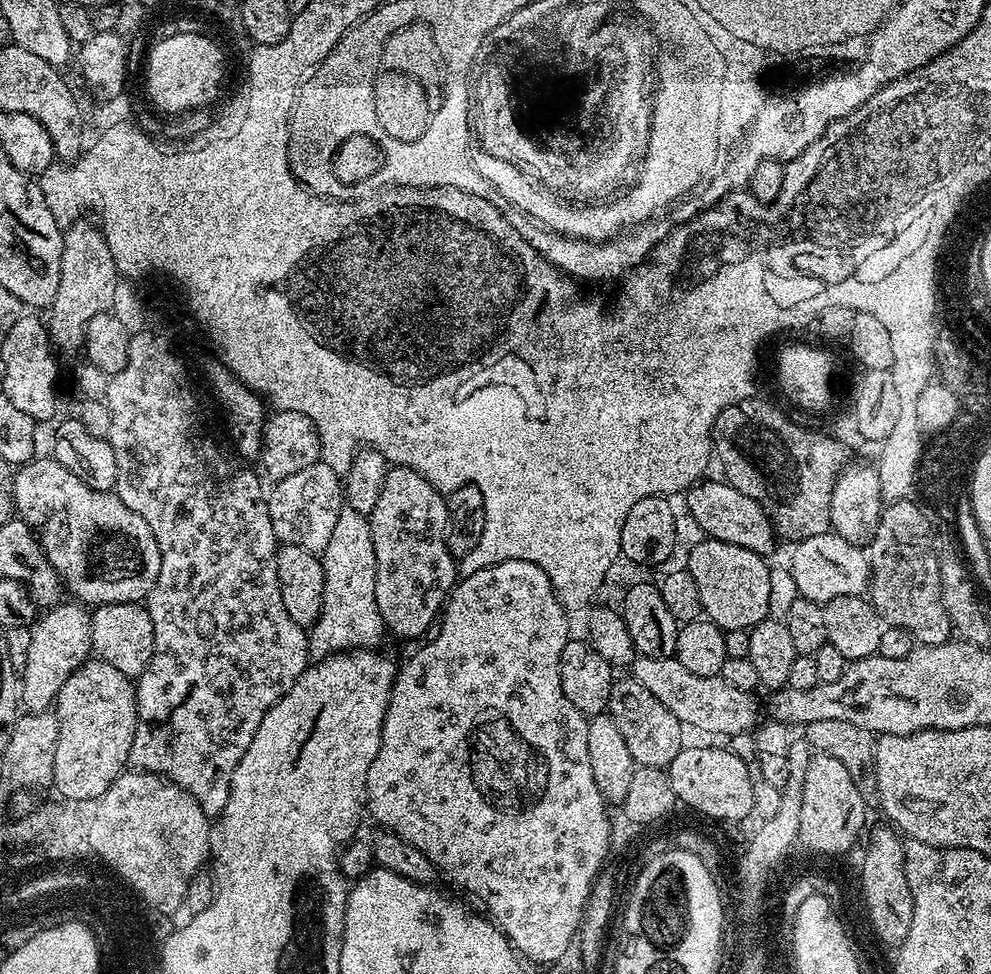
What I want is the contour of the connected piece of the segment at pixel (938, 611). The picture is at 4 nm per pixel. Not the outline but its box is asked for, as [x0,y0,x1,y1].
[870,498,954,645]

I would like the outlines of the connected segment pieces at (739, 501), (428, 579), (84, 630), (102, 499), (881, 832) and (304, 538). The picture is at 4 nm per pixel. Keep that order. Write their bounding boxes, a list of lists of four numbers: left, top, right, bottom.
[[687,479,778,557],[368,466,458,640],[18,602,92,712],[14,458,160,606],[858,827,914,946],[267,463,345,554]]

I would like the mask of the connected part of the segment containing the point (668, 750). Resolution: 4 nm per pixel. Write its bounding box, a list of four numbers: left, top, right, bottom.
[606,679,685,769]

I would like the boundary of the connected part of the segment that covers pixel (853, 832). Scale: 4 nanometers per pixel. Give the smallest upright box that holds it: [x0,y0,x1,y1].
[800,754,866,856]

